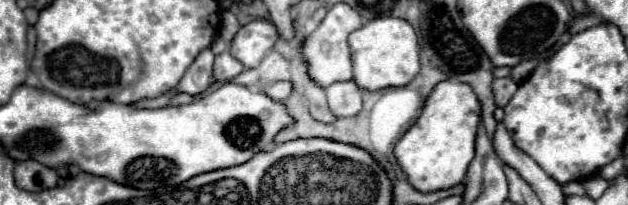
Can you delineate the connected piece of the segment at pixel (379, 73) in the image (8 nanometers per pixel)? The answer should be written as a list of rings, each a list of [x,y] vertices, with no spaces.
[[[371,19],[349,35],[353,79],[361,89],[381,91],[385,87],[407,85],[419,73],[419,41],[405,19]]]

